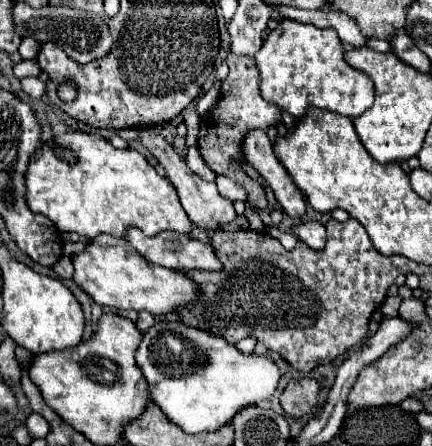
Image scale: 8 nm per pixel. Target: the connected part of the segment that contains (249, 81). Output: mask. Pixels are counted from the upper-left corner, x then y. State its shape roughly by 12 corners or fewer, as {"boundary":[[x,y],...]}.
{"boundary":[[228,56],[220,100],[202,116],[198,150],[266,208],[266,182],[252,180],[242,140],[282,122],[260,96],[254,60]]}

